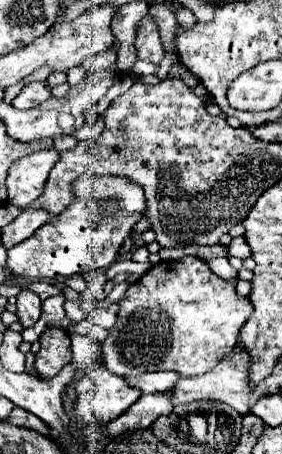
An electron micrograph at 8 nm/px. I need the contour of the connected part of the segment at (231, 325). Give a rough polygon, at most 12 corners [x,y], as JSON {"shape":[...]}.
{"shape":[[199,257],[119,301],[105,369],[203,375],[253,305]]}

